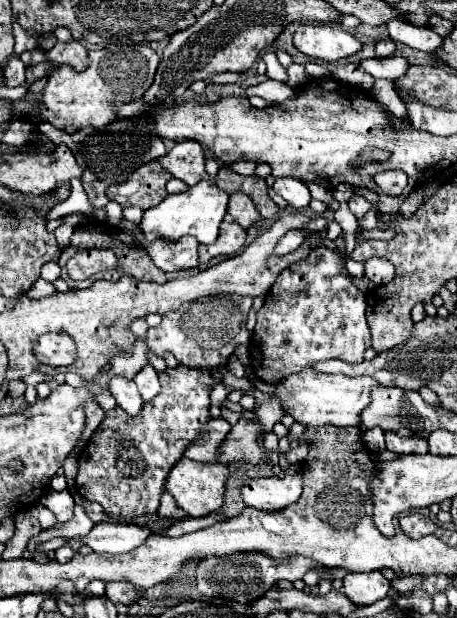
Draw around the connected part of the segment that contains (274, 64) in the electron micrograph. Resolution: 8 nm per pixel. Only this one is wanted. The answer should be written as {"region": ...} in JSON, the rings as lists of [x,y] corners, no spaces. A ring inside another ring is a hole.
{"region":[[[266,50],[266,52],[262,52],[260,56],[262,56],[262,60],[264,60],[264,62],[266,62],[266,66],[268,66],[268,76],[270,76],[272,80],[286,82],[286,70],[284,70],[284,66],[278,62],[276,54]]]}

